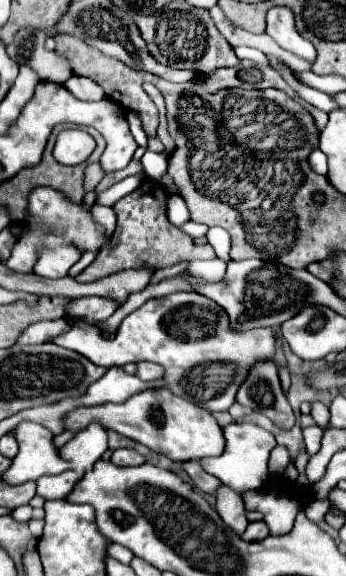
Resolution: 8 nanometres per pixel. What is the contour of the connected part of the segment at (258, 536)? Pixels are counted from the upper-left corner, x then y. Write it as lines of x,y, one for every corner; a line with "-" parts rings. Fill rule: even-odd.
251,522
245,528
245,532
241,534
241,538
247,540
247,542
257,542
257,540
263,540
267,536
269,536
269,528
267,528
265,522

